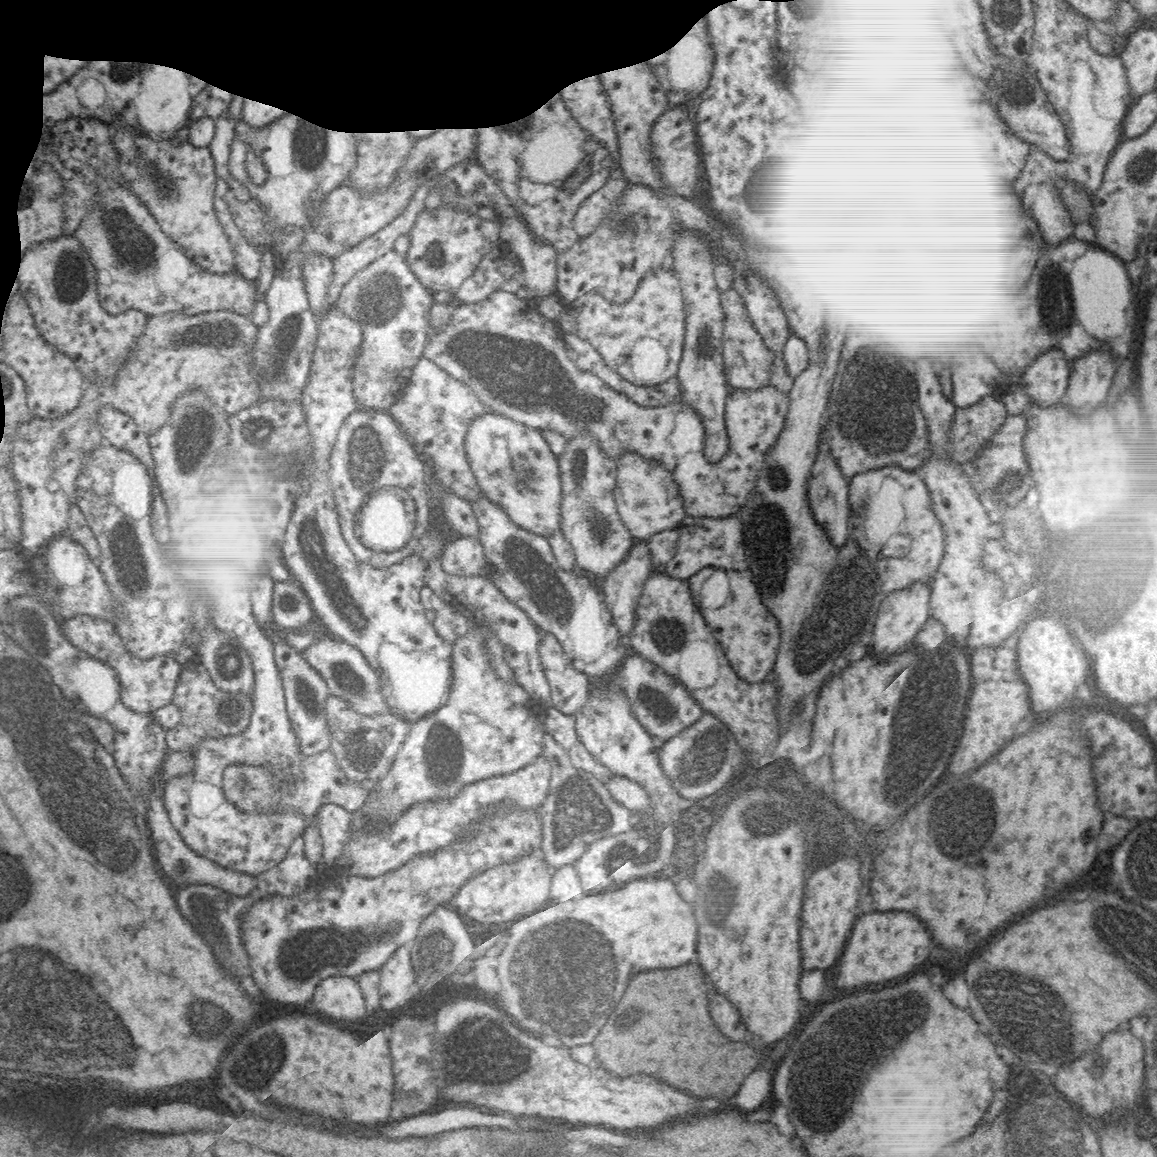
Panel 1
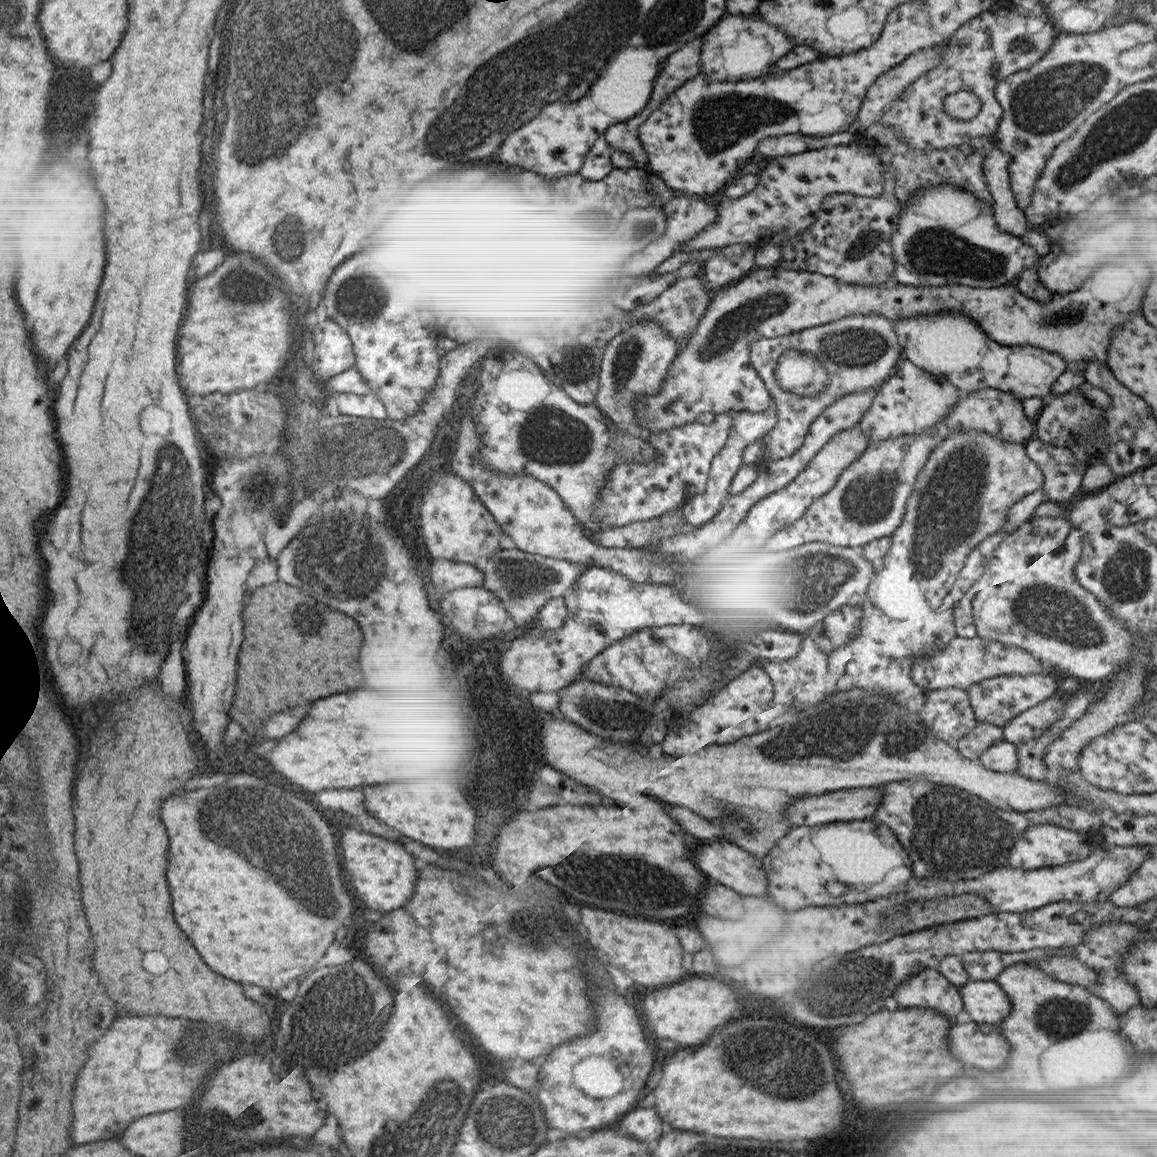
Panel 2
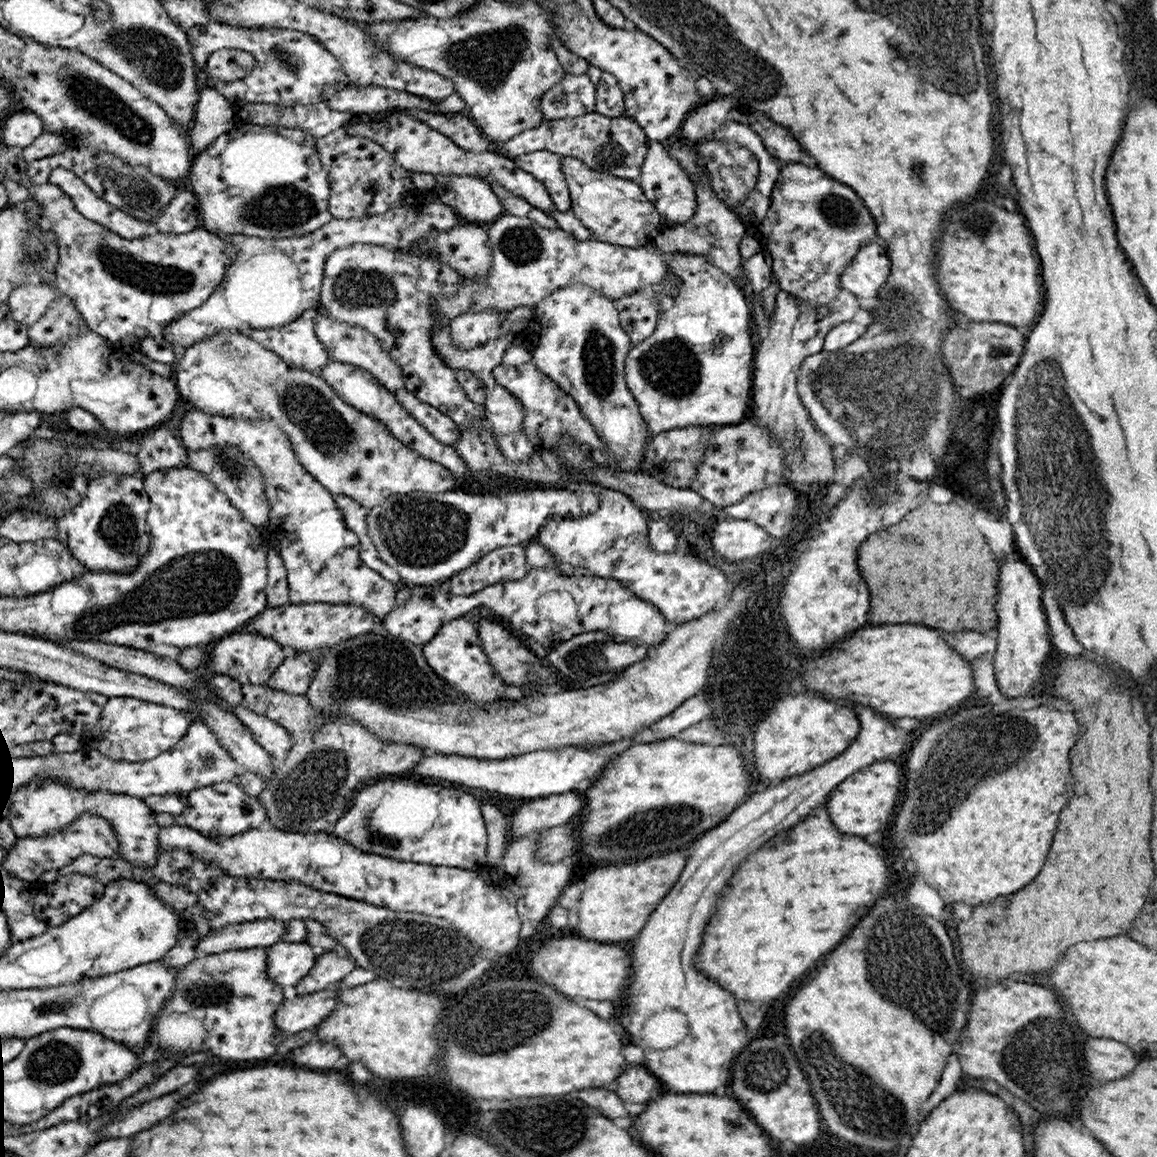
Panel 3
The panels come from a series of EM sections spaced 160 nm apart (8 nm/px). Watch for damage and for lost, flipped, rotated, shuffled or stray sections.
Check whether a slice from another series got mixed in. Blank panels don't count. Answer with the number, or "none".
none

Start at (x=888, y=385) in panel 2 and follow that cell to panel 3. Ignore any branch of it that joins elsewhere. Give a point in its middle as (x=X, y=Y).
(x=296, y=344)

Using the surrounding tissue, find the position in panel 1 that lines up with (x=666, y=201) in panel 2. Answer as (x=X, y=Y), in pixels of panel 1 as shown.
(x=206, y=641)

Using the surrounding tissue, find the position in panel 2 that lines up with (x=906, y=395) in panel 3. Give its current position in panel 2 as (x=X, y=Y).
(x=315, y=468)

